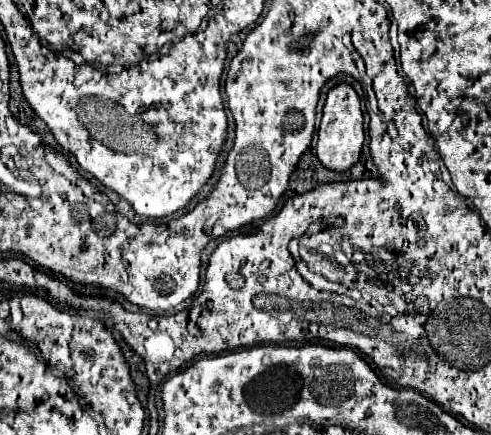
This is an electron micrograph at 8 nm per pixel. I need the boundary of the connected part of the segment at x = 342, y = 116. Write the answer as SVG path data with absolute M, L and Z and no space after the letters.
M340 83L334 89L330 89L322 111L322 123L318 129L318 145L316 145L316 155L324 167L332 171L348 171L358 161L364 145L362 123L364 119L356 91L348 83Z

